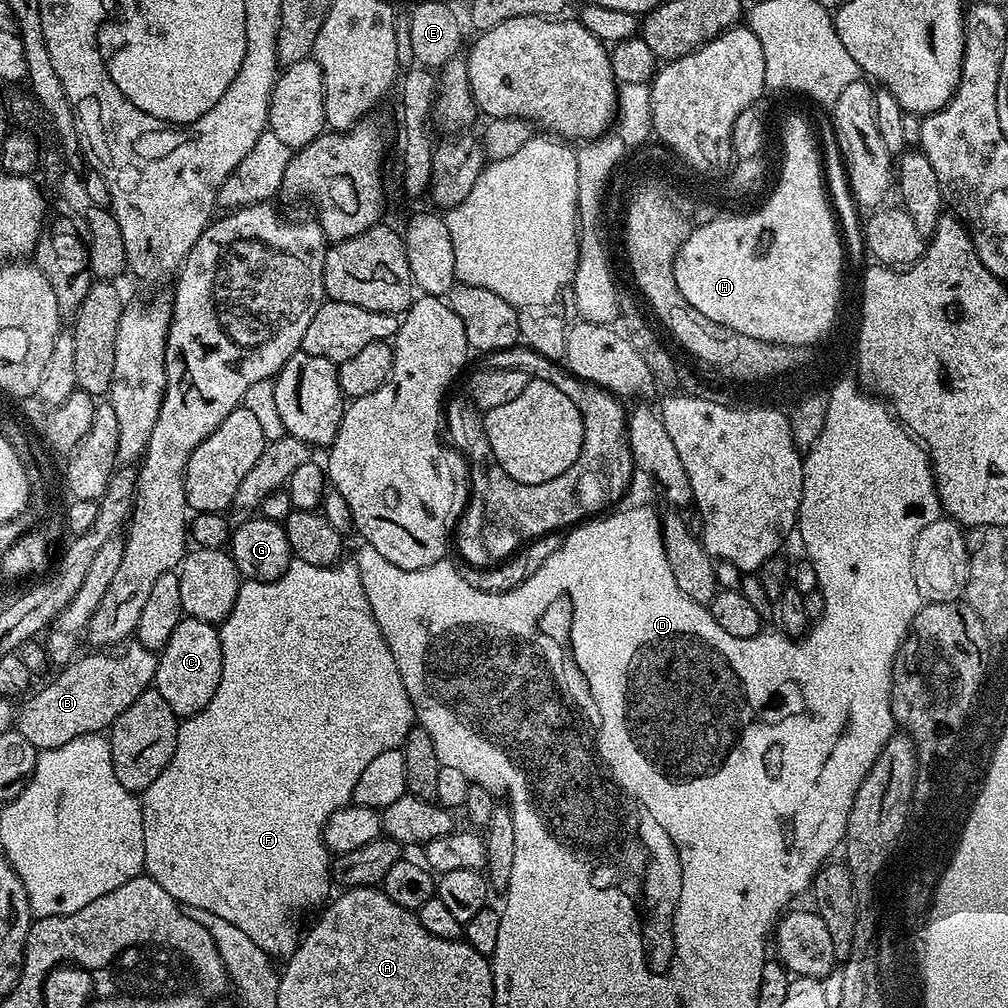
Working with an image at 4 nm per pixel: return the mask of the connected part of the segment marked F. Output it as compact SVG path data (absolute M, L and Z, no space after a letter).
M293 559L288 569L277 580L244 580L241 583L238 598L234 602L234 610L230 610L230 614L225 618L224 623L219 625L220 641L222 642L222 682L218 682L218 690L214 690L214 698L210 698L210 702L202 711L180 720L178 746L174 746L174 758L170 758L166 770L162 770L162 774L158 774L158 778L154 778L154 782L150 782L150 786L142 794L140 809L142 810L142 822L144 823L144 872L147 876L154 882L158 882L158 886L162 886L162 890L166 890L166 894L170 894L170 898L177 900L184 908L198 907L199 909L210 910L211 913L218 914L218 917L230 922L231 925L238 926L255 945L260 946L272 958L278 958L278 956L287 958L294 954L298 943L296 912L302 911L303 908L314 907L328 892L328 884L330 885L330 853L328 847L324 844L324 827L330 818L330 814L334 814L334 810L344 808L347 804L352 803L354 786L358 783L358 777L362 774L362 770L366 770L366 765L374 758L378 758L378 754L382 754L382 750L400 748L414 727L412 703L406 694L406 686L402 686L402 674L398 674L394 654L390 654L390 646L386 642L382 630L378 630L378 622L374 618L372 607L366 598L366 590L362 586L360 571L357 570L355 563L344 563L340 562L333 567L323 568L322 566L310 566L310 562Z

